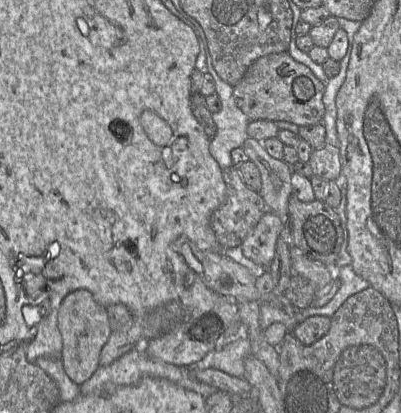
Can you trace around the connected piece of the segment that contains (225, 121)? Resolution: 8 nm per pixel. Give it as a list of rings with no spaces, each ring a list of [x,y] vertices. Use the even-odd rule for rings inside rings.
[[[213,70],[216,93],[220,98],[222,107],[212,113],[212,119],[217,131],[209,142],[209,152],[218,162],[222,170],[233,166],[231,151],[242,147],[249,137],[247,133],[248,123],[251,121],[247,115],[236,105],[233,97],[233,87],[223,81]]]

